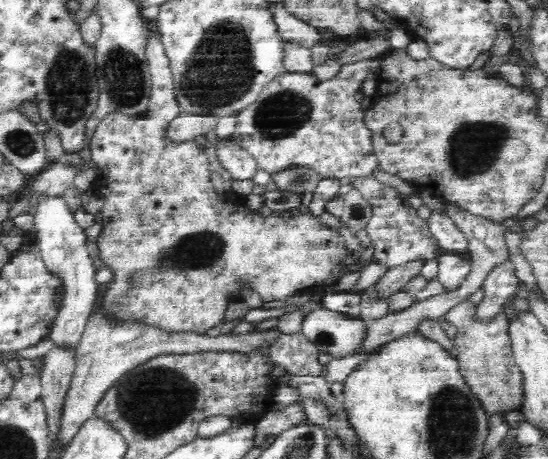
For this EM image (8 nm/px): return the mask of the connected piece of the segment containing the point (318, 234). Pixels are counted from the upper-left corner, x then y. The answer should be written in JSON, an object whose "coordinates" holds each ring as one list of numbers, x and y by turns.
{"coordinates":[[153,22,145,23,145,50,148,60,148,69,152,76,152,99,148,105,148,113,138,116,120,115,119,112,107,113,96,127,92,139,89,141,92,151,92,160,96,163,97,180,93,182,92,187,98,196,104,200,102,207,102,231,97,237,98,250,100,250,99,258,104,266,112,269,112,280,102,289,103,294,100,296,100,308,102,312,106,312,108,316,116,318,116,320,140,320,148,325,163,329,170,334,194,331,198,334,206,334,215,332,222,321,226,320,225,312,230,301,238,297,240,291,240,283,246,283,245,287,254,289,262,297,262,301,282,301,286,297,292,297,294,294,309,292,313,287,325,288,334,286,348,273,358,273,364,269,364,257,362,255,354,255,352,249,348,249,344,237,326,227,320,222,318,216,312,215,305,211,302,215,291,217,287,213,281,213,278,217,269,215,261,216,258,212,252,211,245,205,245,197,239,194,229,195,227,199,222,194,216,192,211,182,211,172,209,168,209,159,202,149,194,141,186,141,186,143,170,143,163,139,163,133,168,124,178,116,179,109,175,100,175,91,173,84,173,73,169,66,169,59,164,51,164,46,160,36,155,29]]}

